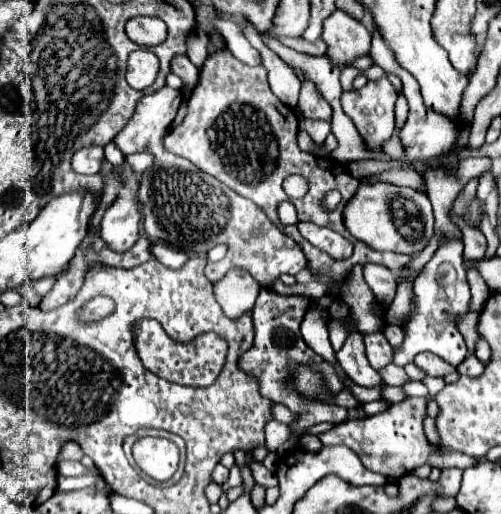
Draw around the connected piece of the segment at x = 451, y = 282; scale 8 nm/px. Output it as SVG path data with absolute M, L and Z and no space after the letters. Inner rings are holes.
M443 238L439 242L439 248L435 250L433 258L425 264L425 270L413 286L414 294L417 294L417 314L413 316L413 322L405 328L405 342L401 350L395 350L393 362L397 366L414 361L414 356L427 350L445 362L457 366L467 356L467 346L461 336L461 332L455 326L457 314L469 312L469 284L465 278L465 266L463 266L463 242L457 238ZM425 344L425 346L423 346Z

